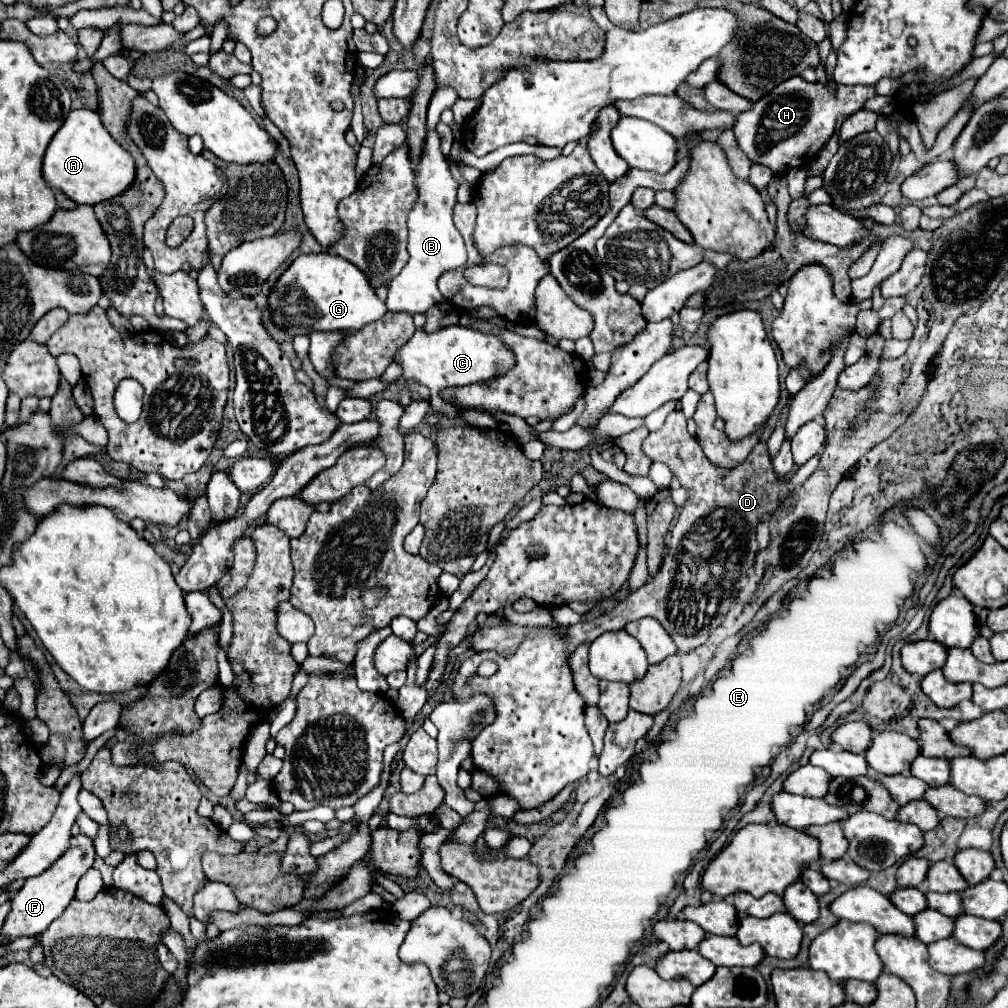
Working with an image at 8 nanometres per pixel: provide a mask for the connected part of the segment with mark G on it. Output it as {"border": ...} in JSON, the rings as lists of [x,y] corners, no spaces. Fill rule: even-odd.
{"border":[[[332,252],[298,256],[272,288],[268,302],[274,322],[290,336],[312,334],[314,330],[360,330],[380,320],[388,310],[364,272]]]}

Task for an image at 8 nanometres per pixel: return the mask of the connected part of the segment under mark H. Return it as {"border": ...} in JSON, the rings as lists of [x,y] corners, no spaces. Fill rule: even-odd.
{"border":[[[794,76],[786,82],[782,82],[780,86],[776,86],[772,90],[772,94],[760,98],[760,102],[754,102],[752,110],[744,112],[738,116],[738,122],[734,126],[734,134],[736,134],[736,142],[740,146],[740,150],[750,158],[750,162],[768,166],[774,174],[784,174],[790,168],[796,166],[806,166],[810,164],[816,154],[820,152],[820,148],[836,134],[836,118],[840,114],[850,116],[854,112],[858,112],[862,108],[862,104],[874,96],[874,86],[836,86],[836,96],[832,96],[826,86],[822,84],[808,84],[802,78]]]}

